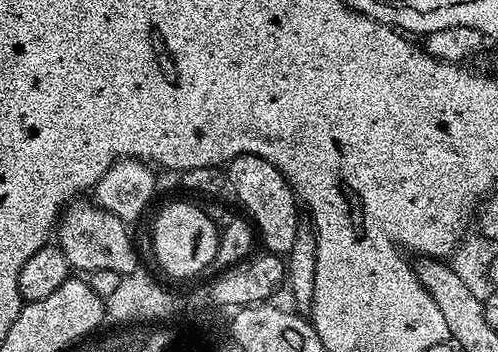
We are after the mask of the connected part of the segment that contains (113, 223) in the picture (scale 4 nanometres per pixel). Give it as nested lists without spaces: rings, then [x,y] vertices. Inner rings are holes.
[[[77,199],[69,201],[64,206],[64,211],[60,214],[54,230],[54,241],[66,255],[69,266],[73,270],[81,269],[81,274],[87,275],[105,269],[106,271],[118,271],[123,275],[125,273],[135,273],[138,269],[136,242],[130,231],[128,234],[128,229],[129,226],[126,222],[118,219],[118,215],[110,215],[110,211],[106,211],[102,206],[97,205],[95,200]]]

